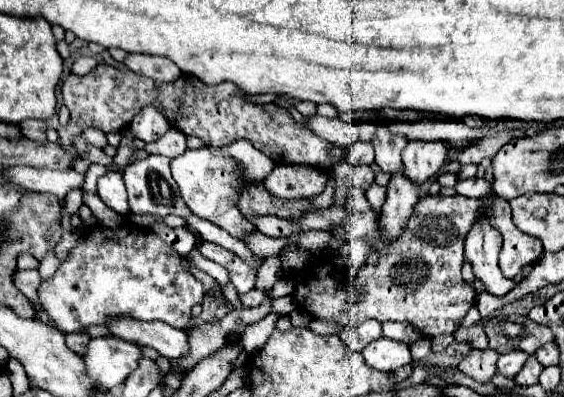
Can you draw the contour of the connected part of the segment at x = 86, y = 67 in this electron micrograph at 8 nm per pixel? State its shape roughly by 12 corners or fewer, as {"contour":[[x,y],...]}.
{"contour":[[76,58],[72,74],[86,76],[96,68],[94,58]]}

